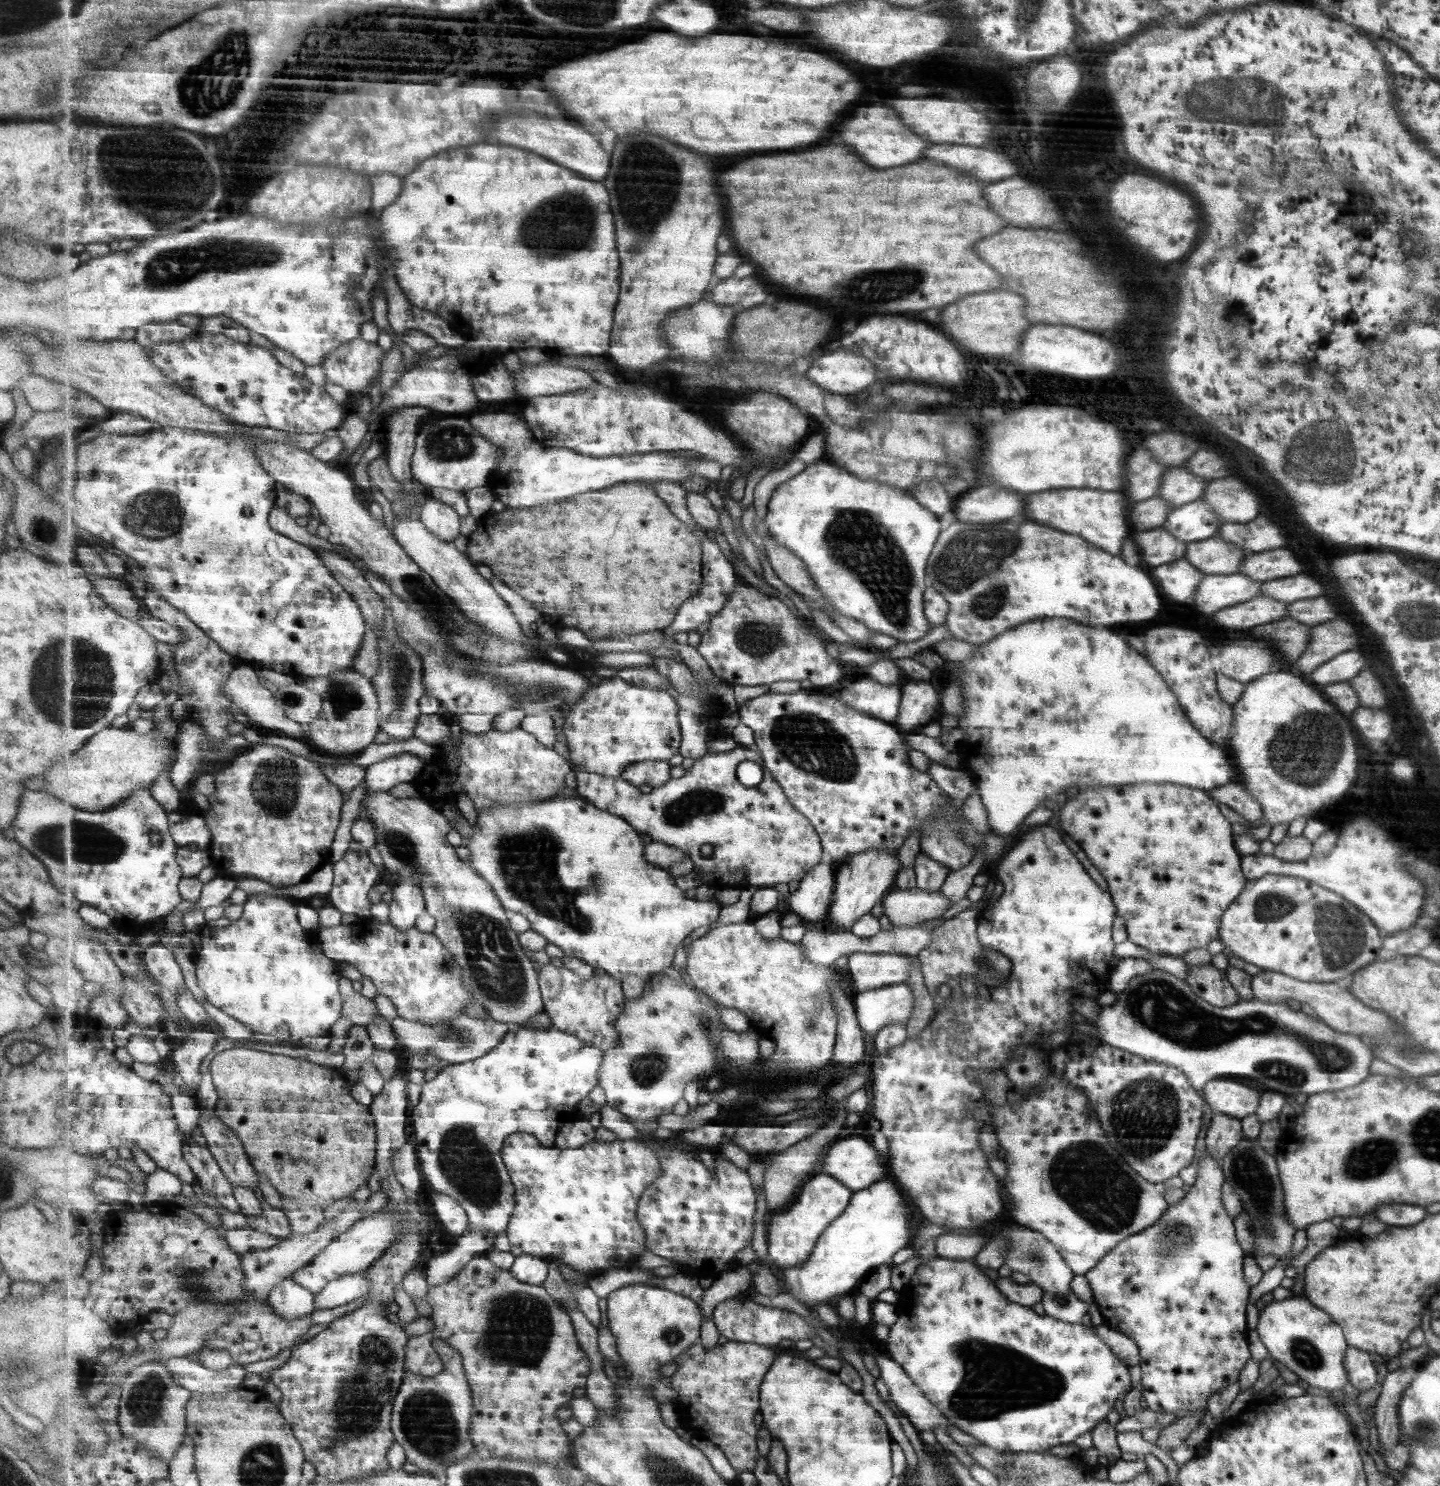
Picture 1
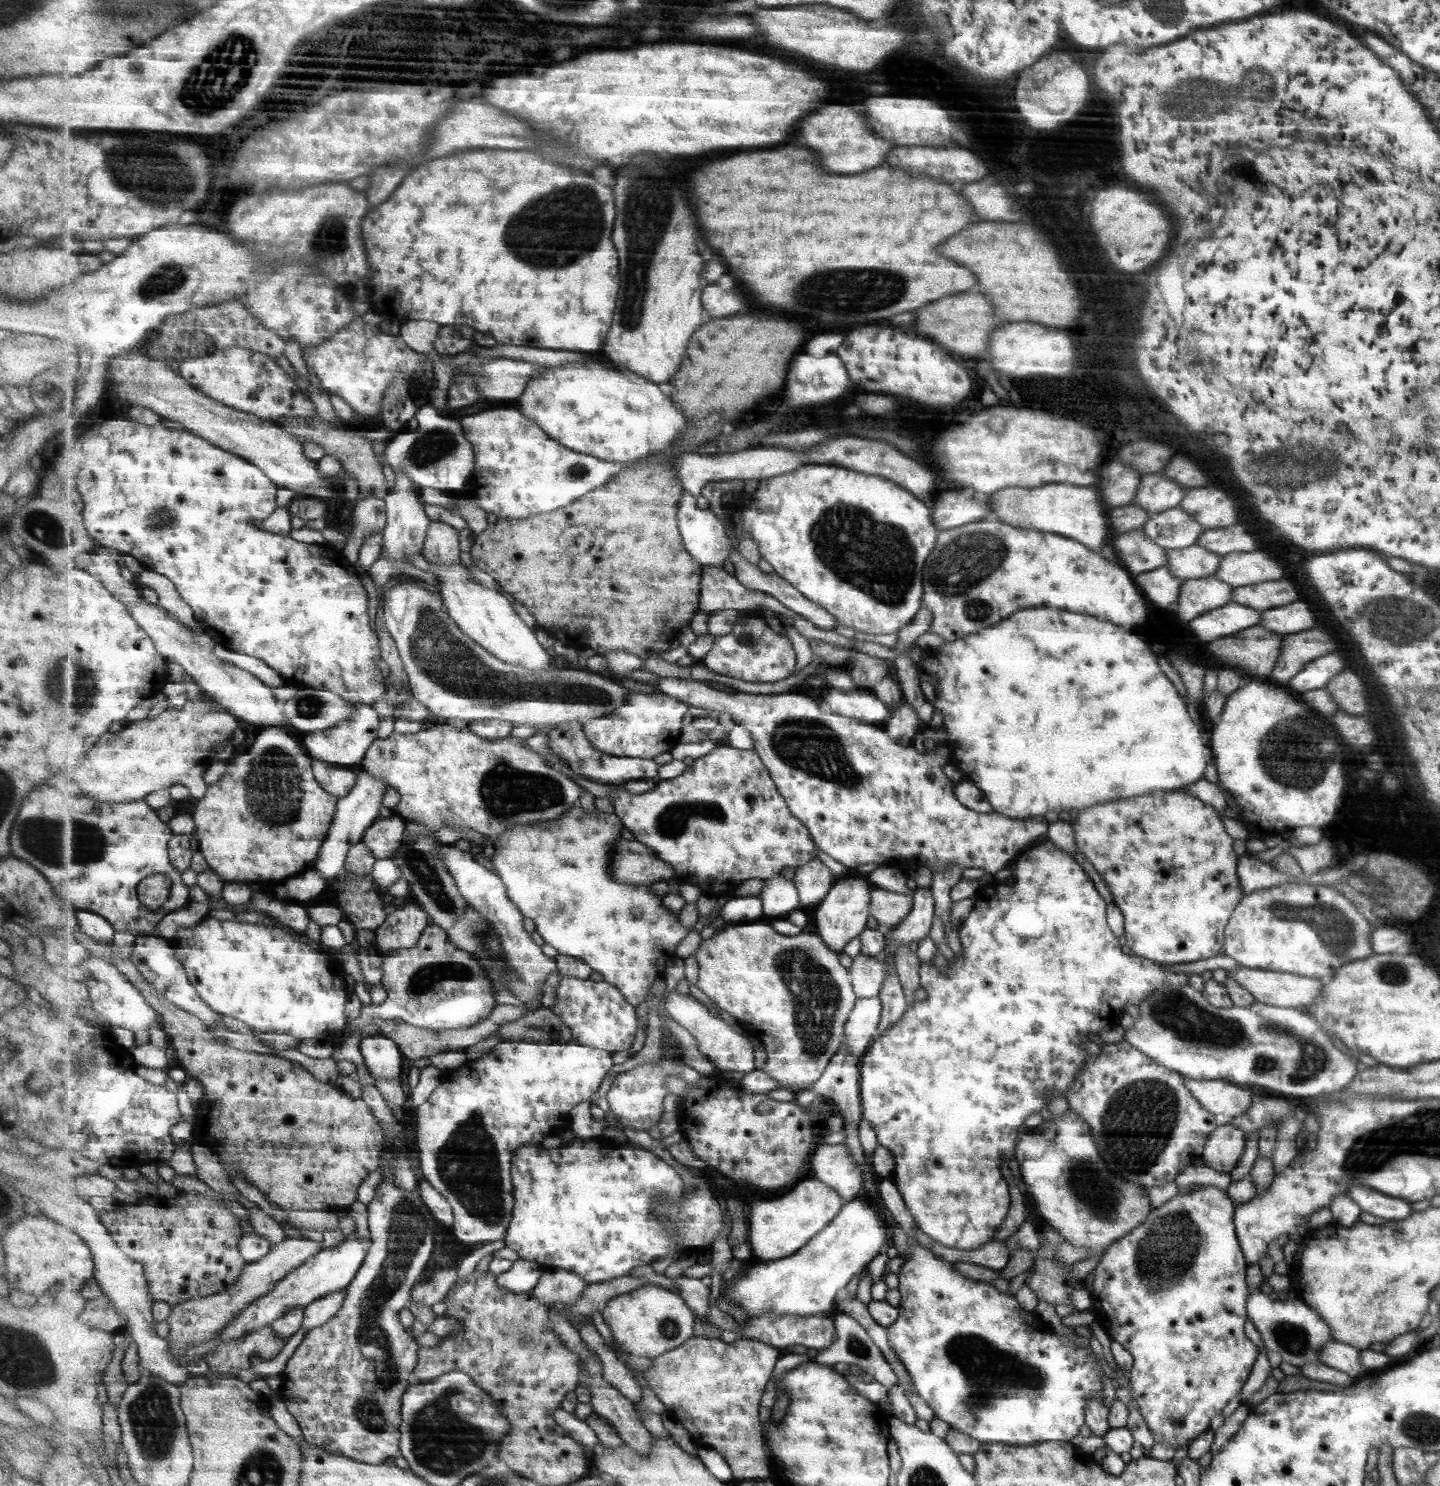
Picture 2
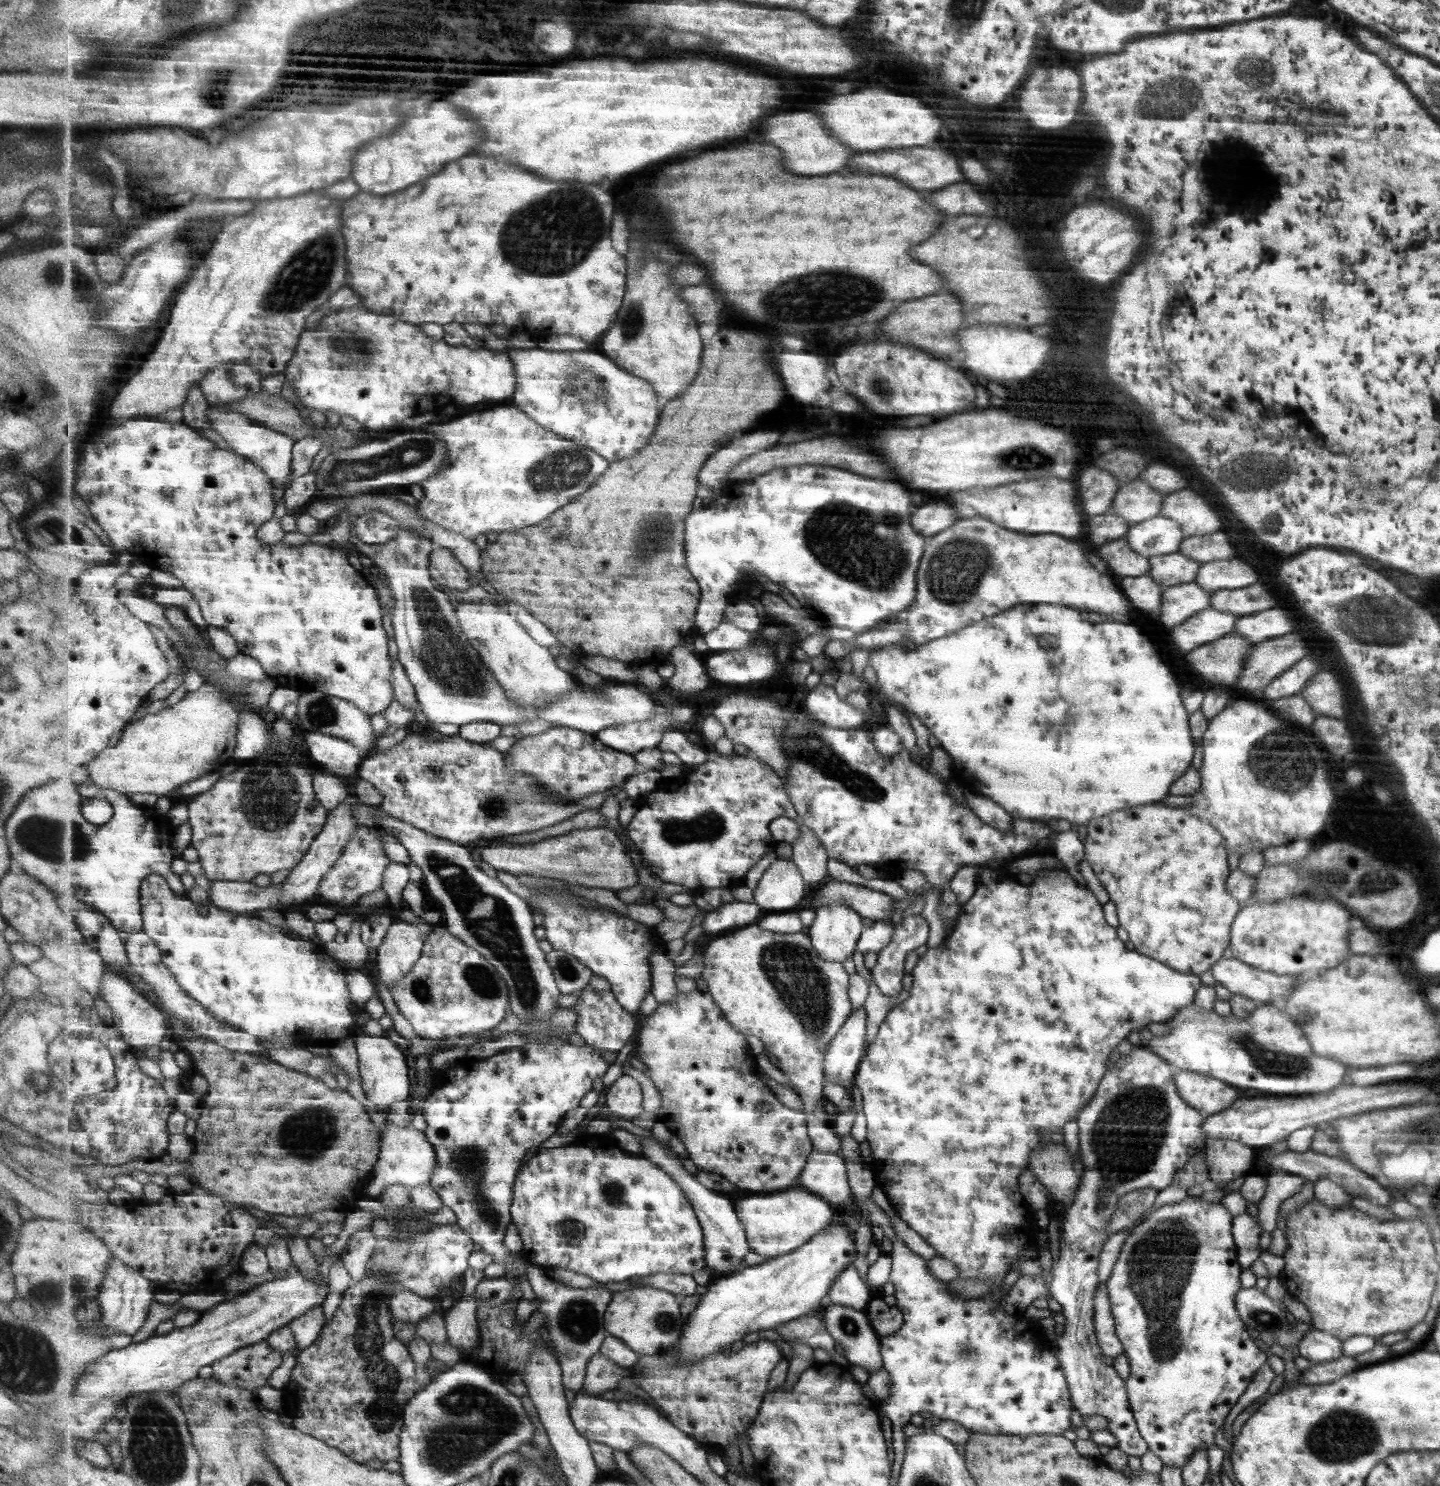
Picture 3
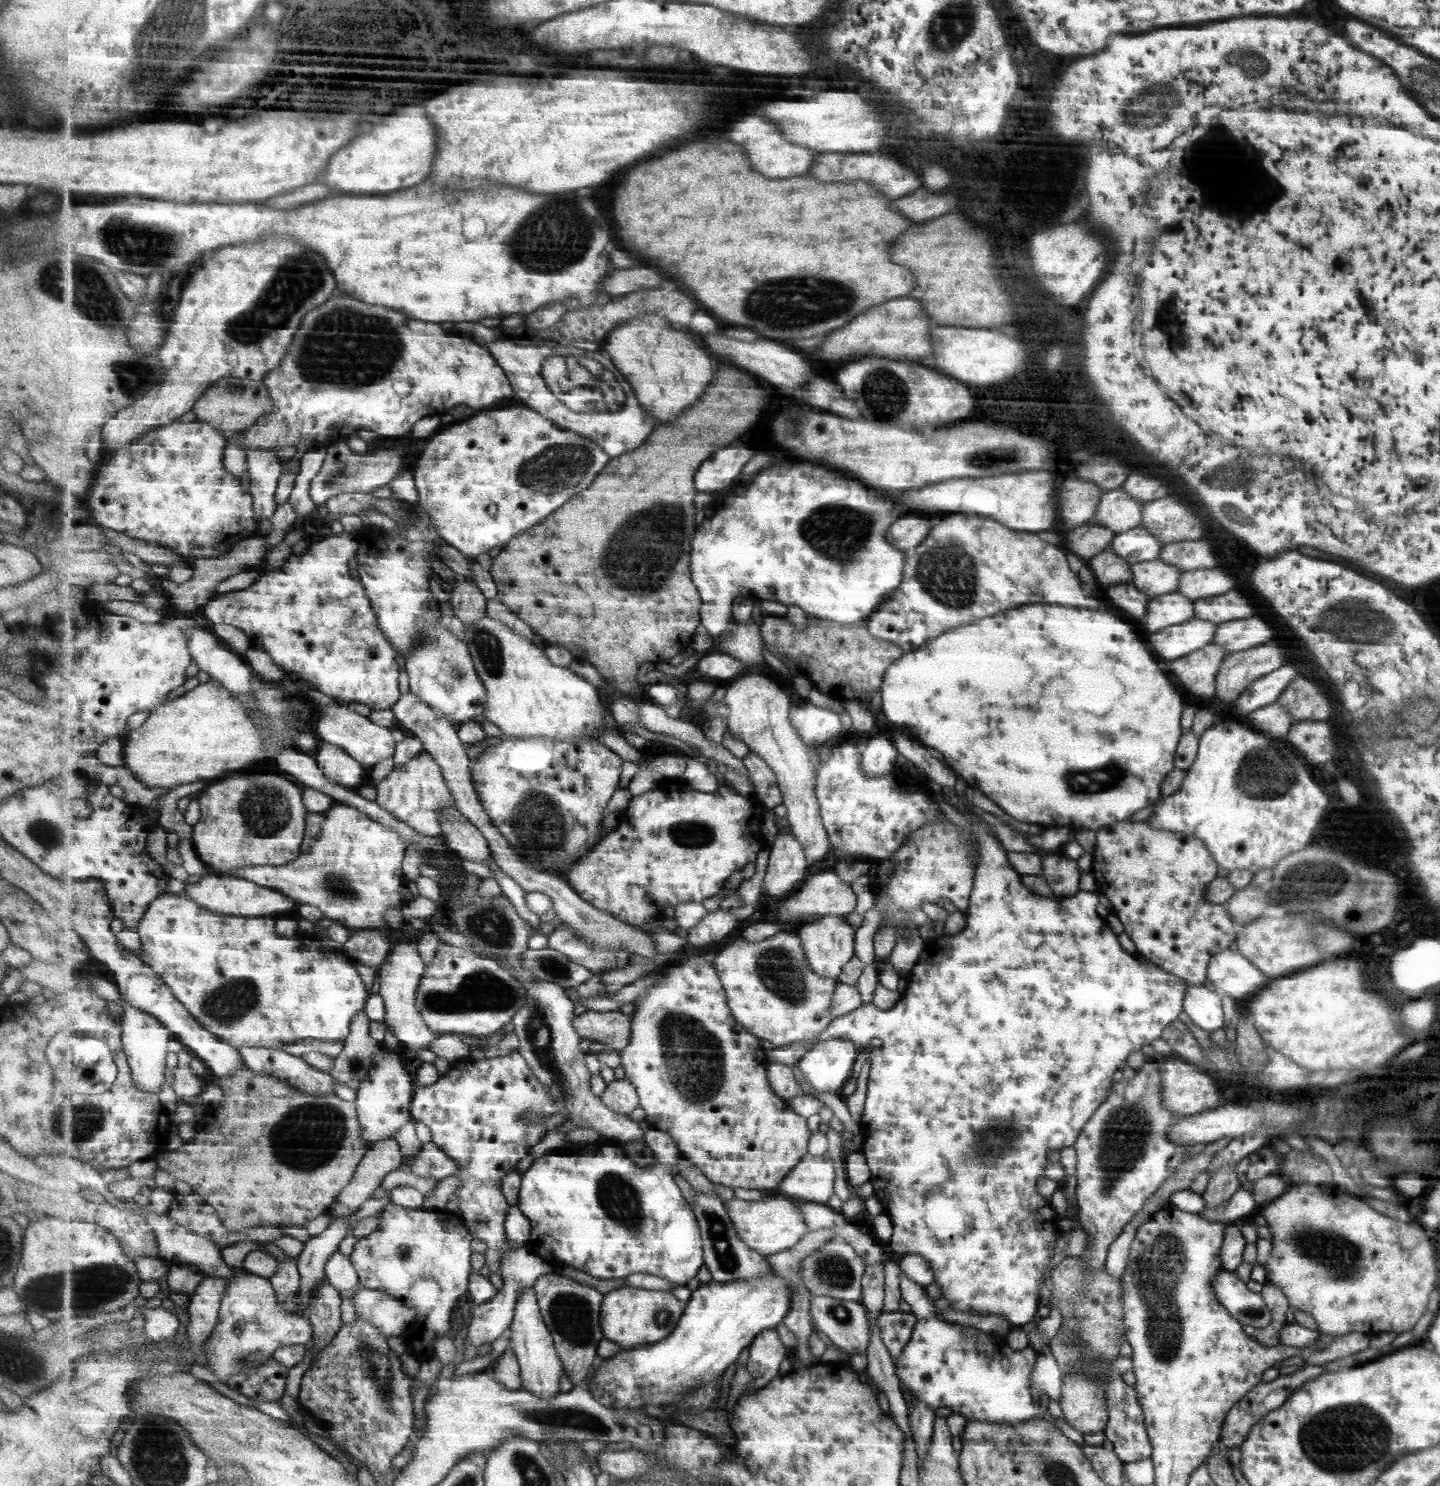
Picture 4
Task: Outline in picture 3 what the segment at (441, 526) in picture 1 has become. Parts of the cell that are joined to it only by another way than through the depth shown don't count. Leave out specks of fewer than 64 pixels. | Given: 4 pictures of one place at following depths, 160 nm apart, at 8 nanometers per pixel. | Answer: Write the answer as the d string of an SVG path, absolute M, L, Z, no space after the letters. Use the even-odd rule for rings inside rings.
M447 548L430 555L430 572L434 585L446 590L465 592L471 588L471 574Z

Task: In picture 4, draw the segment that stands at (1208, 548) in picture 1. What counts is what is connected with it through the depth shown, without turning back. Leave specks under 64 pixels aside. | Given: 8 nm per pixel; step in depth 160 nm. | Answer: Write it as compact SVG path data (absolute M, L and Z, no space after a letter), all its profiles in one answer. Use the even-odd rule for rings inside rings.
M1155 559L1151 562L1138 562L1130 565L1131 580L1137 590L1145 594L1149 600L1166 592L1175 592L1178 580L1182 576L1179 568Z

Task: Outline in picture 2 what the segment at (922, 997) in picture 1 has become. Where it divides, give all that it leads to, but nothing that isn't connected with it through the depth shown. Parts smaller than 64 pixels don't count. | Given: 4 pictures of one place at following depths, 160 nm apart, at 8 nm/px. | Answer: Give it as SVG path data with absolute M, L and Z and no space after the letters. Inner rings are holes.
M898 946L894 952L894 967L897 973L899 982L901 983L903 994L908 1006L914 1003L912 992L918 986L918 968L920 960L917 955L909 951L907 946Z

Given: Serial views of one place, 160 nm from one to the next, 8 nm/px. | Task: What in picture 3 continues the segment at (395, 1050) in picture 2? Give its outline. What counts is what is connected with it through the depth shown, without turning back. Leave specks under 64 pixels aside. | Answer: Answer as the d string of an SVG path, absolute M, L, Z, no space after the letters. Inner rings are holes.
M363 1033L356 1034L356 1046L359 1053L360 1064L360 1076L362 1078L362 1085L365 1089L365 1095L367 1099L373 1103L372 1106L377 1108L380 1114L386 1114L389 1111L389 1107L395 1103L401 1103L403 1101L412 1101L411 1099L411 1076L409 1076L409 1066L407 1066L407 1052L397 1048L397 1044L393 1040L381 1036L368 1036Z

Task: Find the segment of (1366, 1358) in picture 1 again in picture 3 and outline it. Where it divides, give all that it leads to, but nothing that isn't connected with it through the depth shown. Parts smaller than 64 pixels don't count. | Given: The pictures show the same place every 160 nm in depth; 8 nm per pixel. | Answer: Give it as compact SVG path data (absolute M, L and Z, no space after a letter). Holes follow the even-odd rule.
M1307 1330L1299 1340L1299 1355L1311 1364L1338 1359L1341 1354L1341 1340L1331 1333Z

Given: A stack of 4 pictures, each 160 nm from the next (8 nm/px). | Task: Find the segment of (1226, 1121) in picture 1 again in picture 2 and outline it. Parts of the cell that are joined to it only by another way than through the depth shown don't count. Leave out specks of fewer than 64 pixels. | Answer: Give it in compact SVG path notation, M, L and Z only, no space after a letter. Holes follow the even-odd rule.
M1229 1124L1216 1127L1210 1132L1209 1138L1202 1150L1202 1160L1205 1166L1219 1172L1229 1174L1237 1165L1243 1152L1246 1133Z

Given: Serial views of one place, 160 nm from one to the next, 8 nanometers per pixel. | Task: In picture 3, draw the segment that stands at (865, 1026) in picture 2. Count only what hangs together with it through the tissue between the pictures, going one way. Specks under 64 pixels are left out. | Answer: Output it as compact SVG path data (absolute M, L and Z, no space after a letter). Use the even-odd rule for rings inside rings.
M857 1008L827 1050L825 1076L833 1084L853 1090L863 1058L867 1055L865 1008Z

